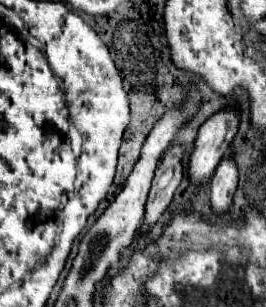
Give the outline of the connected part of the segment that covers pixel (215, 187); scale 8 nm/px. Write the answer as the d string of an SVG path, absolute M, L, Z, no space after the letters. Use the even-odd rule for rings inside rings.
M223 158L211 178L211 206L215 212L225 212L231 206L233 194L237 190L237 180L239 170L235 160Z

